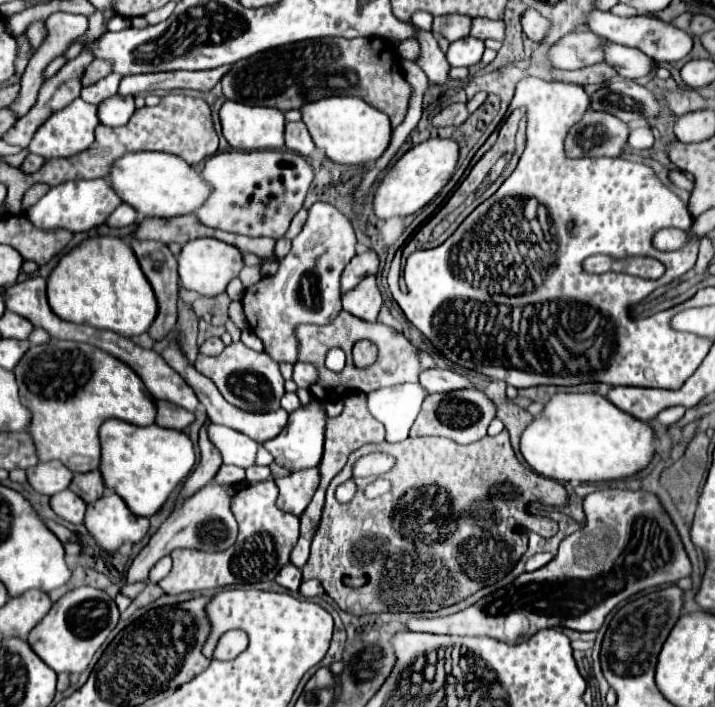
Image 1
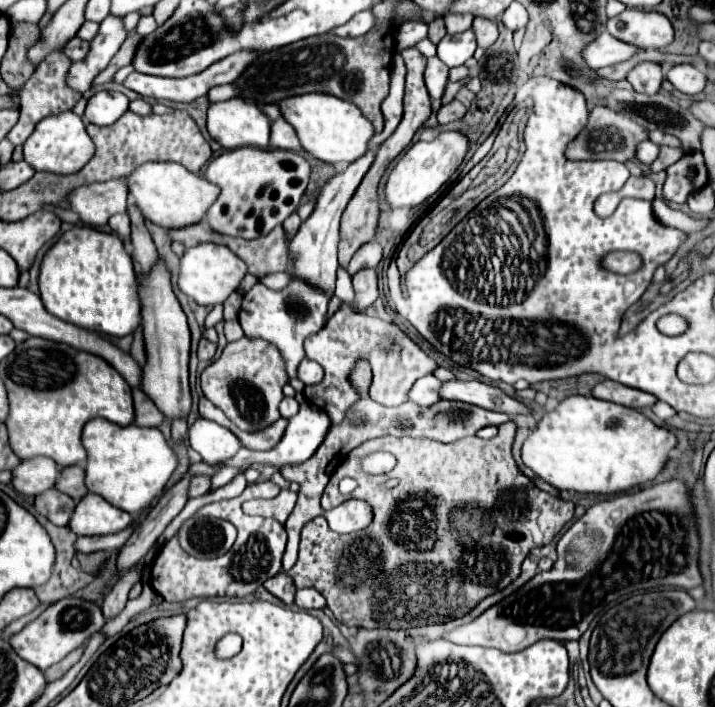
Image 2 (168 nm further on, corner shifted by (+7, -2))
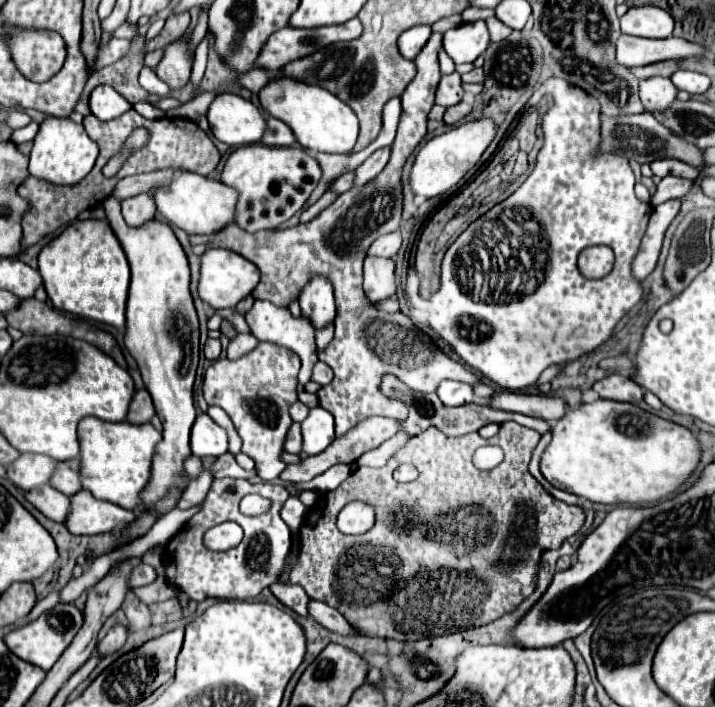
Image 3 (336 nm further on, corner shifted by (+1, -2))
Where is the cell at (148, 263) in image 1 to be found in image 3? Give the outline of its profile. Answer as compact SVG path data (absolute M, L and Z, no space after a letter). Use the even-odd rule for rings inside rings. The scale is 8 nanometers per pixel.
M139 194L135 198L127 198L127 202L121 202L121 208L123 208L123 218L129 226L147 224L157 212L151 194Z

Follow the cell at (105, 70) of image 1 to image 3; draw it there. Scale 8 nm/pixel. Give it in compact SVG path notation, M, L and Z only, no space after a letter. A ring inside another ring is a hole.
M183 12L183 14L177 14L177 16L169 16L167 22L165 22L165 28L161 30L159 36L155 36L153 40L145 40L145 46L143 46L143 52L151 52L151 50L157 50L157 48L163 48L167 46L167 42L173 42L175 38L183 36L189 28L189 12Z

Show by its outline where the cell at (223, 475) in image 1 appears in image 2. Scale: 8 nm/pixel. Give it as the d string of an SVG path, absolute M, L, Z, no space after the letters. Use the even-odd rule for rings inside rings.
M195 476L193 482L189 484L189 498L197 498L197 496L203 496L211 486L211 478L207 476Z

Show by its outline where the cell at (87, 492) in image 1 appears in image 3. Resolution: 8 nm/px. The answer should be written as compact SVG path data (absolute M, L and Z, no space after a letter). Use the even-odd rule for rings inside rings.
M79 458L67 460L67 462L59 462L59 464L57 464L57 470L55 470L55 474L51 476L51 482L49 482L49 484L51 484L53 488L57 488L59 492L67 494L67 496L73 496L73 494L77 494L79 490L83 490L79 470L81 470L81 460L79 460Z

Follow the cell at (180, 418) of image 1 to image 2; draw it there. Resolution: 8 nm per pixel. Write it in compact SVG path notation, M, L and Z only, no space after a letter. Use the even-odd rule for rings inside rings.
M133 390L133 402L135 402L135 420L133 424L137 426L159 426L165 416L157 410L157 406L151 402L151 398L141 390Z

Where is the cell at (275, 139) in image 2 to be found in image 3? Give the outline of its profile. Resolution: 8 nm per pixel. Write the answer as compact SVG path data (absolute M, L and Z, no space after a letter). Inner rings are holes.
M267 118L267 134L263 136L263 144L267 146L293 146L295 144L295 134L291 128L277 120L277 118Z

